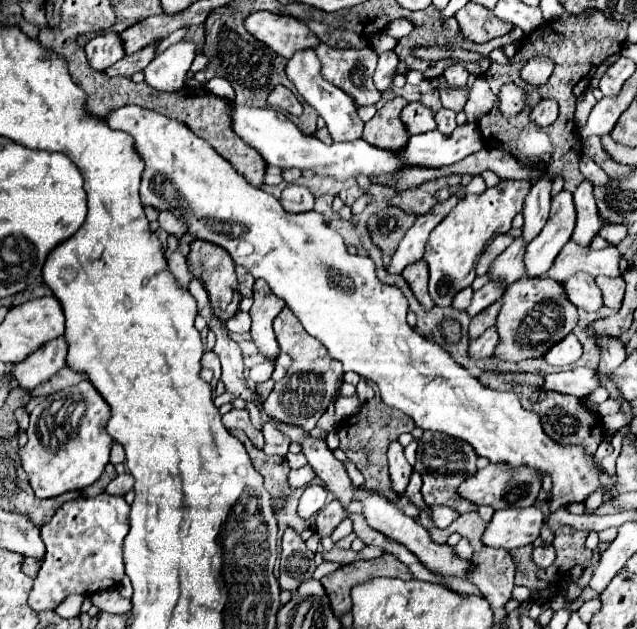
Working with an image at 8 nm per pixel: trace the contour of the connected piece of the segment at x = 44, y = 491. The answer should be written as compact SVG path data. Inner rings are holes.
M81 381L71 389L63 389L47 397L31 411L29 419L29 441L19 449L19 457L35 497L49 499L67 491L81 491L101 477L105 465L109 463L109 451L113 445L113 439L105 431L109 405L89 381ZM47 413L53 417L51 425L45 419Z

